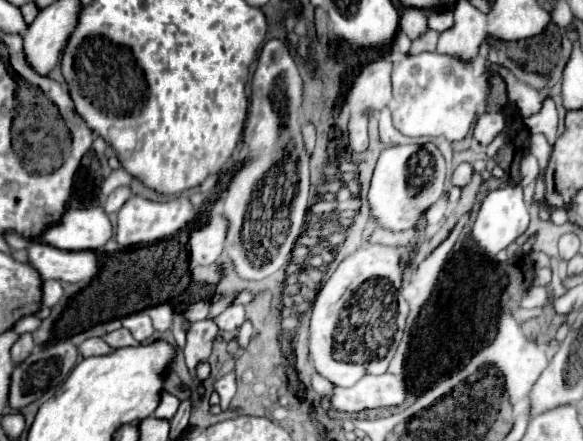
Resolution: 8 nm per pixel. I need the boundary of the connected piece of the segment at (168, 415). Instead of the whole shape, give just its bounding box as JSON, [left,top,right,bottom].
[156,391,180,419]

